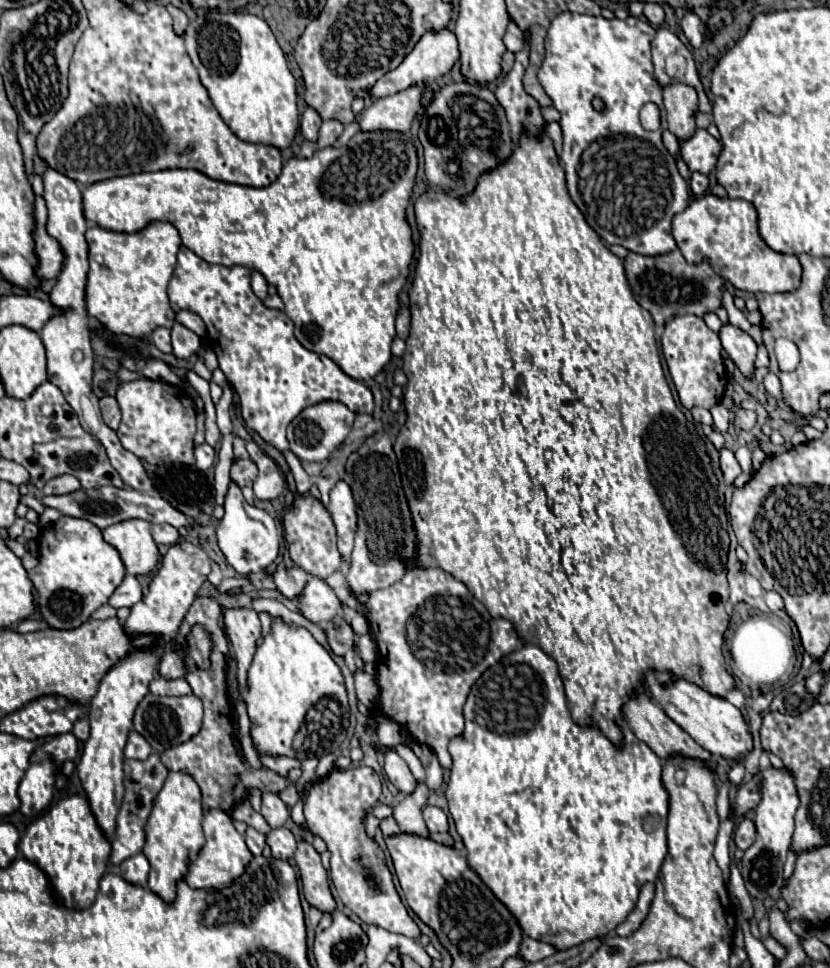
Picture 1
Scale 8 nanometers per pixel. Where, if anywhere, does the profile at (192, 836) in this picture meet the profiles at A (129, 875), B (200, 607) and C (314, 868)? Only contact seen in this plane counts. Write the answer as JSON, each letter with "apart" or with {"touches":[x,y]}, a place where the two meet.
{"A":{"touches":[149,866]},"B":{"touches":[195,783]},"C":"apart"}

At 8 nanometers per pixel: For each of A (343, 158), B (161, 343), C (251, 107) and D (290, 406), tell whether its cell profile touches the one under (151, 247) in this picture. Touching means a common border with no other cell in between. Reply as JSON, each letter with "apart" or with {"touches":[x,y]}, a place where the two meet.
{"A":{"touches":[142,229]},"B":{"touches":[158,327]},"C":"apart","D":{"touches":[169,281]}}

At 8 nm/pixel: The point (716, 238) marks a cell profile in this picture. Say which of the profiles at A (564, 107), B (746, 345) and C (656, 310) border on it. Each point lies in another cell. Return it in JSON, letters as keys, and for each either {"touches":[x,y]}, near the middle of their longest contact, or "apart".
{"A":{"touches":[671,223]},"B":"apart","C":{"touches":[699,263]}}

